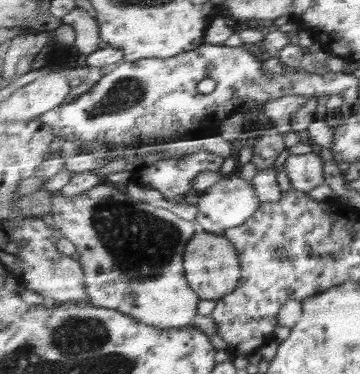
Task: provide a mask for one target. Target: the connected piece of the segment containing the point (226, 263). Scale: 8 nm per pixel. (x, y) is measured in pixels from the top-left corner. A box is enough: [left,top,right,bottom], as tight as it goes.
[186,230,242,299]

